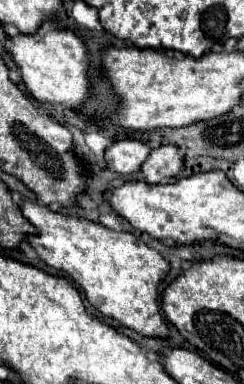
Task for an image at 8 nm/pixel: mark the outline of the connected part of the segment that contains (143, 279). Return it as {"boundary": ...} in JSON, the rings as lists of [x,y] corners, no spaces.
{"boundary":[[[25,199],[21,203],[21,213],[37,229],[37,233],[27,237],[27,243],[47,265],[71,277],[97,311],[119,319],[141,335],[167,337],[157,293],[161,279],[169,271],[169,263],[155,249],[149,249],[133,233],[107,229],[79,215],[51,211],[37,201]]]}

